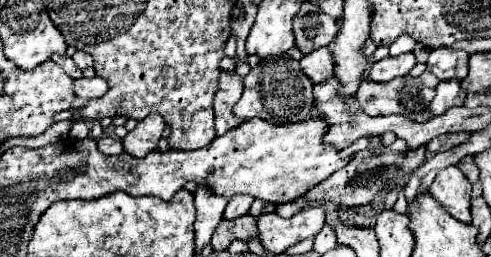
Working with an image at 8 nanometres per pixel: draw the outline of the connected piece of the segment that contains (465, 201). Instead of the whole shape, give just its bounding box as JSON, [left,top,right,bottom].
[429,167,471,223]

